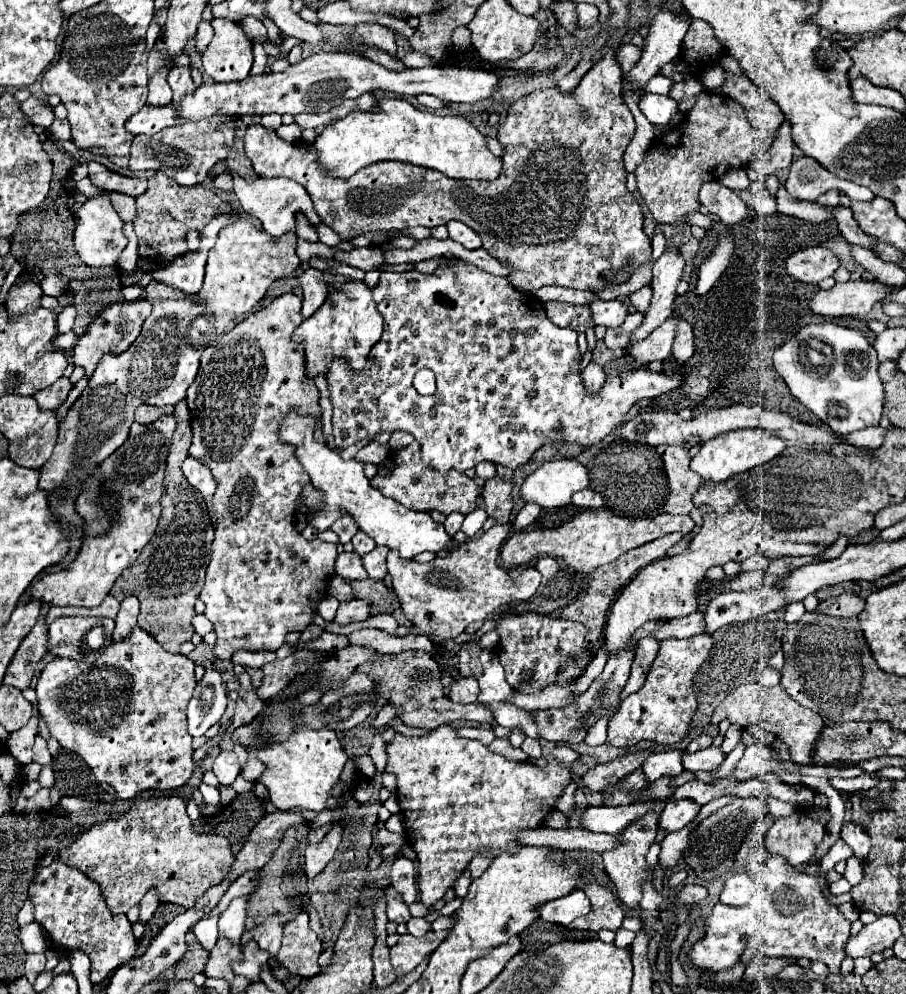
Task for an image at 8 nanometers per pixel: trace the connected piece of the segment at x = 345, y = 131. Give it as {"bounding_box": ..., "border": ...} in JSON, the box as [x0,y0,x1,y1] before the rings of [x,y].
{"bounding_box":[312,98,502,180],"border":[[[382,98],[378,112],[350,112],[346,118],[332,122],[326,130],[312,142],[318,154],[318,164],[330,176],[336,178],[350,178],[360,168],[370,166],[380,160],[404,160],[410,164],[426,166],[438,170],[450,178],[474,178],[474,180],[494,180],[500,174],[502,160],[494,156],[484,142],[484,136],[462,116],[438,116],[432,112],[424,112],[414,108],[404,98]]]}

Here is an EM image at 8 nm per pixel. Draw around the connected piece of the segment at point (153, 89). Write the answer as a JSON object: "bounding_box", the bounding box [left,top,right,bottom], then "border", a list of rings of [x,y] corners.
{"bounding_box":[148,72,172,106],"border":[[[158,72],[150,78],[148,84],[148,104],[150,106],[166,106],[172,102],[172,88],[166,82],[166,74],[168,72]]]}

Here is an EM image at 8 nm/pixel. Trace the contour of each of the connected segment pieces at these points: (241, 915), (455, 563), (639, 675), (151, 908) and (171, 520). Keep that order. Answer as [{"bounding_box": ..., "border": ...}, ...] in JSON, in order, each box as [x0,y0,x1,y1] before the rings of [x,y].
[{"bounding_box":[218,898,246,944],"border":[[[236,898],[230,902],[224,914],[220,914],[218,930],[222,936],[230,940],[230,944],[240,944],[244,934],[244,920],[246,920],[246,898]]]},{"bounding_box":[388,524,540,638],"border":[[[494,524],[488,532],[482,532],[478,538],[472,538],[472,542],[464,542],[452,548],[448,558],[436,558],[428,564],[406,560],[396,550],[390,550],[388,552],[388,574],[392,576],[392,590],[400,600],[400,608],[404,610],[404,616],[414,626],[418,626],[426,636],[456,638],[460,632],[466,630],[470,622],[486,620],[494,610],[502,606],[508,606],[518,600],[528,600],[540,586],[540,572],[534,566],[522,566],[510,572],[500,566],[500,546],[510,536],[510,532],[512,532],[510,524]]]},{"bounding_box":[618,636,660,704],"border":[[[652,636],[642,638],[642,640],[638,642],[636,658],[634,658],[634,662],[632,662],[632,674],[630,674],[628,684],[626,684],[626,690],[622,690],[622,696],[620,696],[618,704],[622,702],[622,698],[630,696],[630,694],[634,694],[636,690],[642,688],[644,676],[648,674],[648,668],[650,668],[650,664],[654,662],[654,658],[656,658],[656,654],[658,654],[658,646],[660,646],[660,642],[658,642],[656,638],[652,638]]]},{"bounding_box":[138,890,158,924],"border":[[[150,890],[142,900],[140,900],[140,916],[138,916],[138,922],[142,922],[142,924],[146,924],[150,918],[152,918],[152,914],[156,912],[156,908],[158,908],[158,896],[156,896],[156,892],[154,890]]]},{"bounding_box":[112,402,214,652],"border":[[[186,402],[174,406],[174,418],[178,422],[170,454],[166,460],[166,476],[164,476],[164,492],[162,492],[162,516],[152,540],[146,544],[138,560],[126,568],[118,576],[112,586],[112,594],[122,598],[126,592],[134,592],[140,600],[140,616],[138,626],[152,634],[166,650],[178,652],[182,642],[188,642],[194,634],[192,618],[194,618],[194,602],[200,596],[204,586],[206,566],[210,562],[210,544],[214,538],[214,528],[210,522],[210,514],[206,502],[198,490],[194,490],[184,478],[180,466],[188,456],[188,448],[192,444],[190,430],[190,414]]]}]

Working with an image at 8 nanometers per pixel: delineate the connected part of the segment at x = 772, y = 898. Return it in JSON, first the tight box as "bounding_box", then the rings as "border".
{"bounding_box":[734,823,850,974],"border":[[[754,823],[748,830],[747,840],[750,853],[748,854],[748,862],[740,861],[742,869],[734,874],[750,875],[750,884],[746,888],[746,904],[734,906],[734,908],[744,908],[744,928],[746,934],[751,936],[748,939],[746,948],[740,957],[740,962],[749,963],[749,961],[760,952],[764,956],[784,956],[784,958],[808,958],[808,960],[822,960],[832,974],[838,974],[840,970],[840,962],[846,958],[844,946],[846,940],[850,938],[850,922],[844,918],[844,914],[834,908],[832,904],[828,904],[820,892],[820,884],[814,876],[796,872],[794,866],[786,864],[786,860],[782,860],[782,856],[774,856],[767,851],[764,843],[765,828],[754,828]]]}

